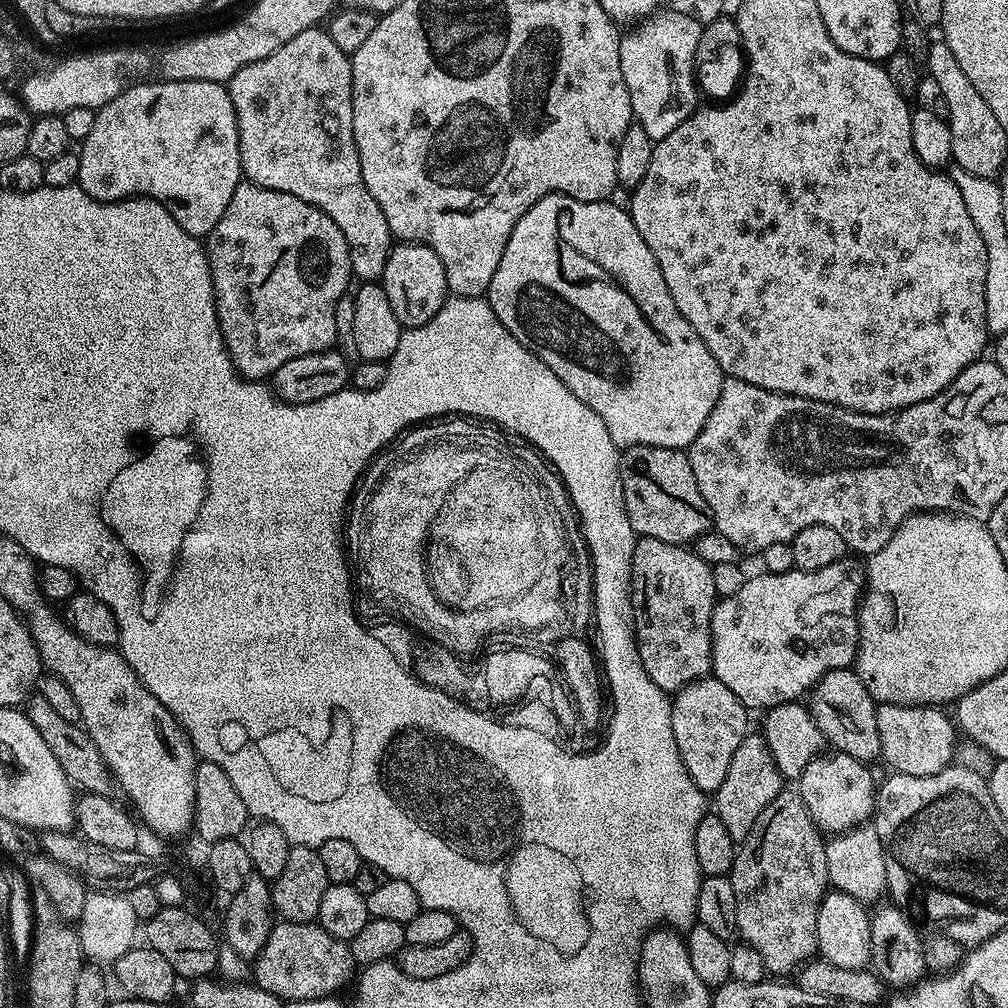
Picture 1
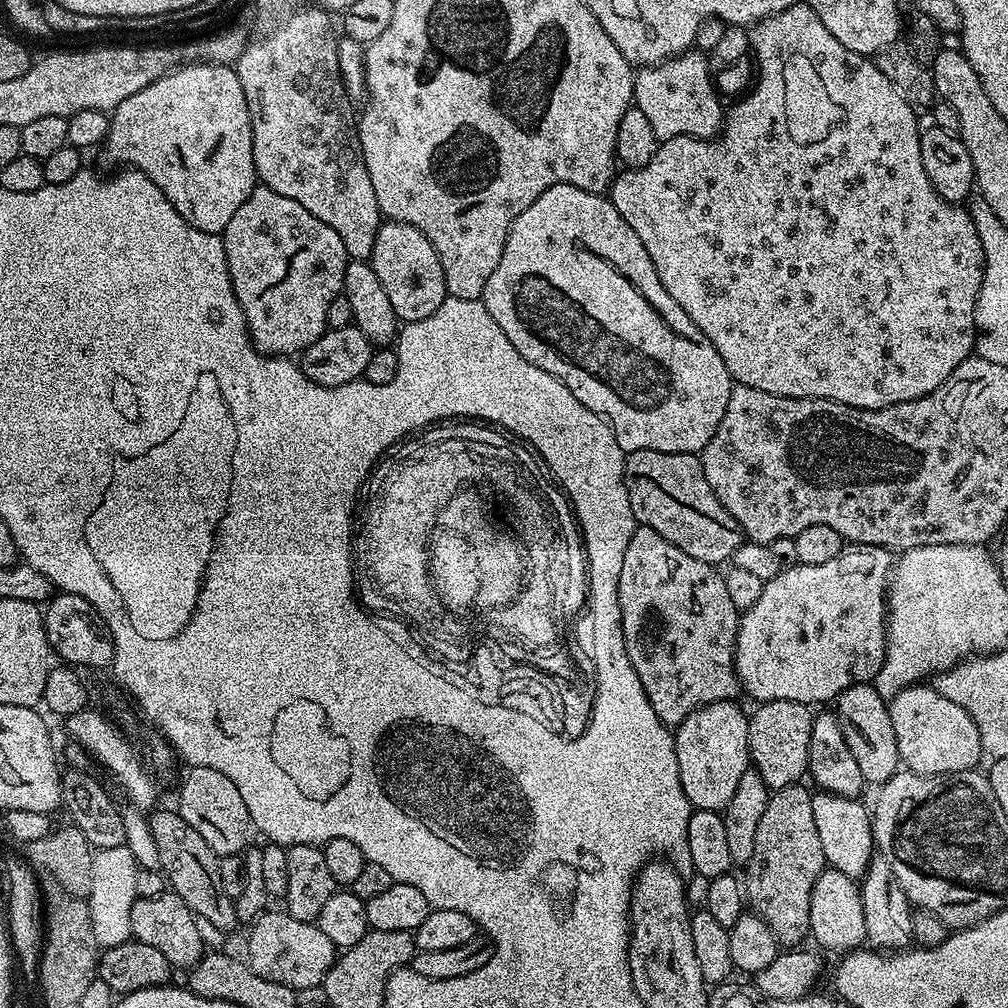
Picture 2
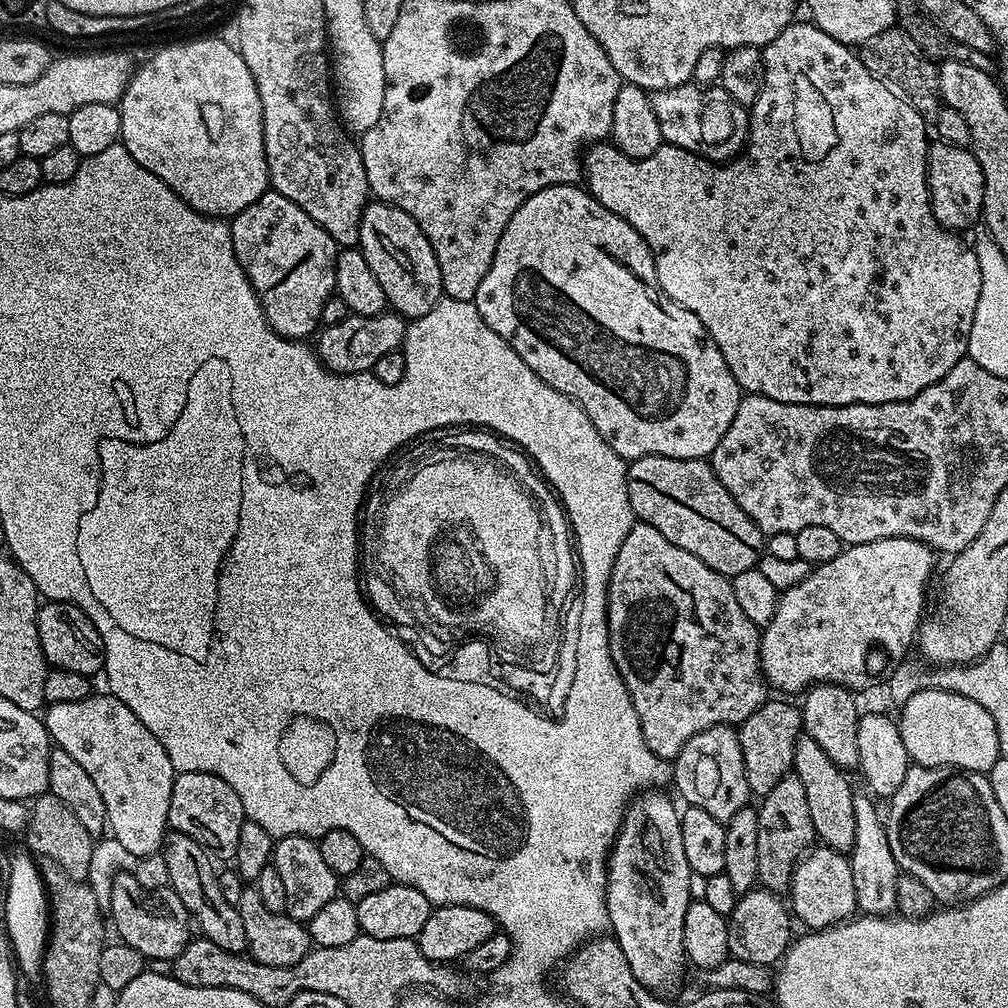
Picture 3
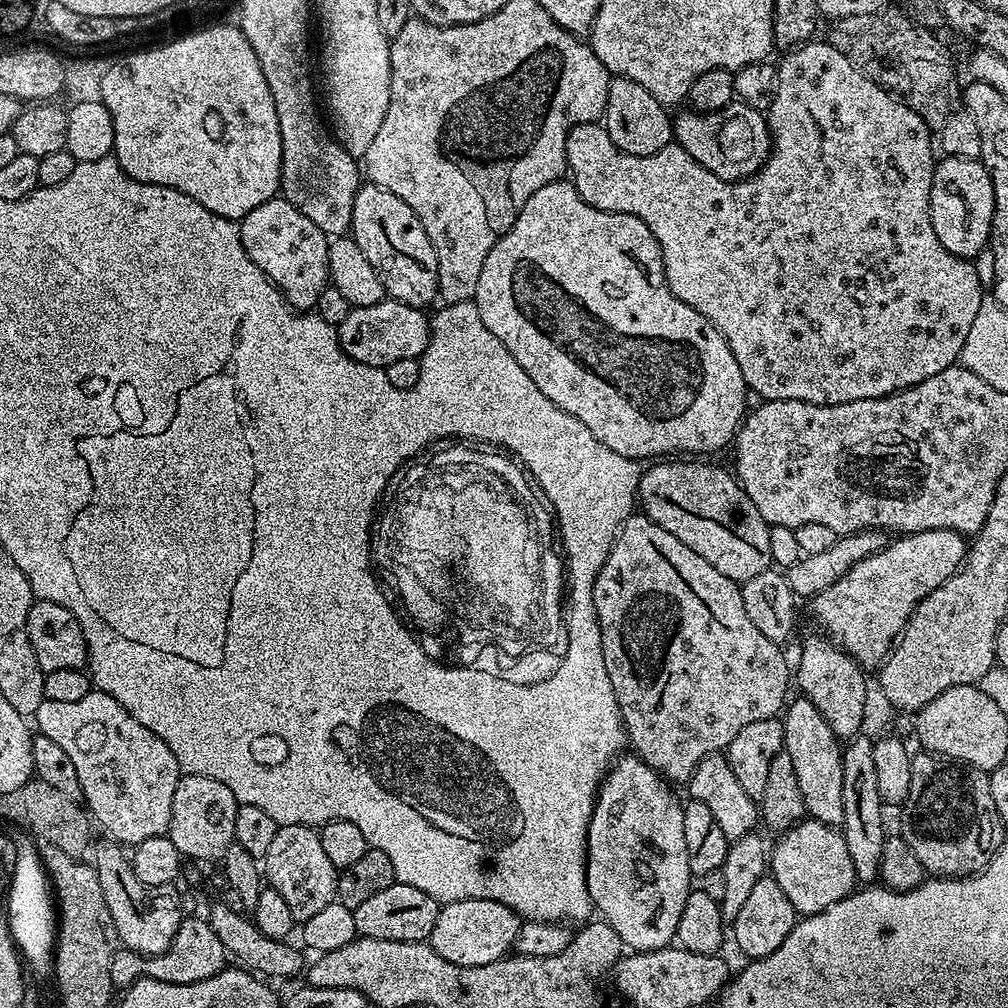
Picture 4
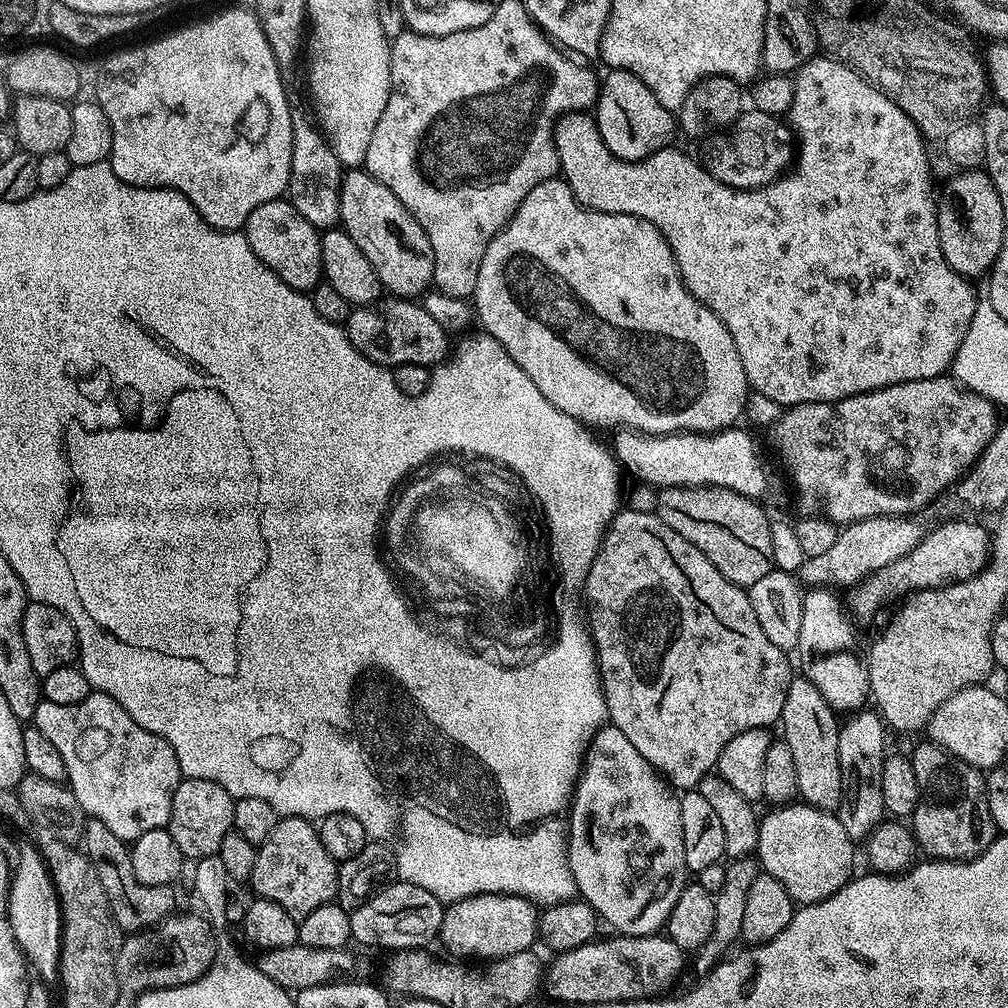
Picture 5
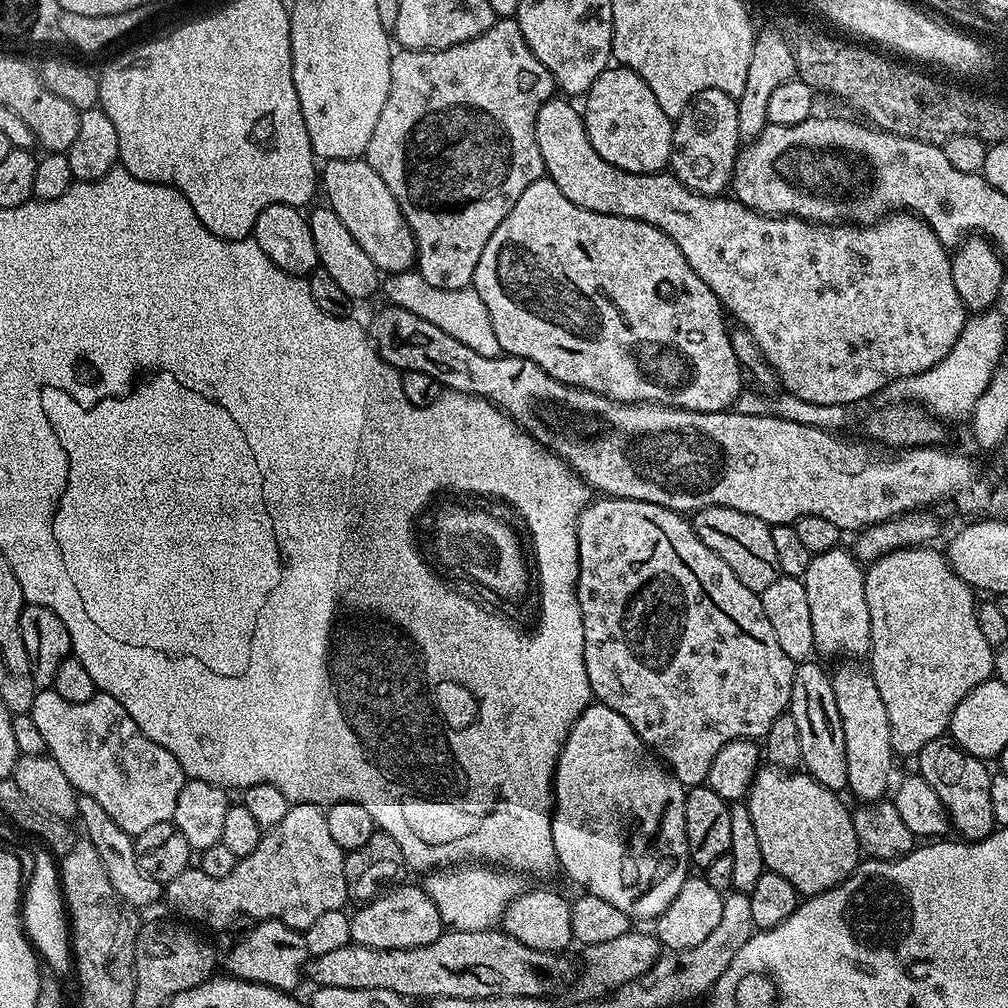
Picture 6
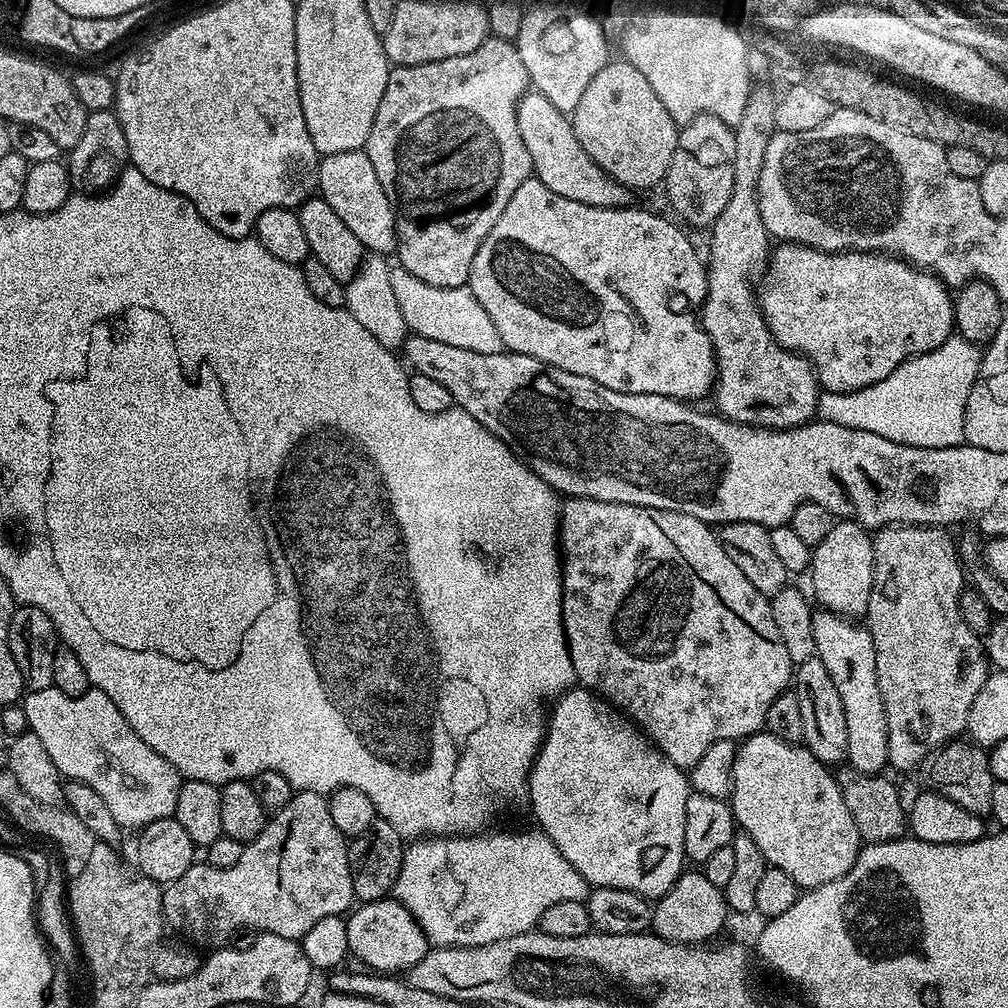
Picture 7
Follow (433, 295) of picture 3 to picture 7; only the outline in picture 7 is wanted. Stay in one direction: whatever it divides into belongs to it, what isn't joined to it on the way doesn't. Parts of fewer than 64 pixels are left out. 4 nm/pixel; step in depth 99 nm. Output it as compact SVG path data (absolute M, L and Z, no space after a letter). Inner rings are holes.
M357 150L323 157L318 169L318 196L319 199L330 202L331 208L338 213L338 218L346 222L347 228L369 253L395 253L394 210L390 206L390 198L386 198L386 190L382 190L382 182L378 182L378 174L374 174L374 166L370 163L367 151Z

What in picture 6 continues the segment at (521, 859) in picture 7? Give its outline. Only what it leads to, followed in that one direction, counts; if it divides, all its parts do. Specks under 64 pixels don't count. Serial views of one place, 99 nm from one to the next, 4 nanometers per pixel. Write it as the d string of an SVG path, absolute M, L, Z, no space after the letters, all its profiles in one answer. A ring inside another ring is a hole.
M449 866L427 873L422 887L438 908L445 929L454 932L487 932L501 923L512 897L522 891L521 877L496 866Z

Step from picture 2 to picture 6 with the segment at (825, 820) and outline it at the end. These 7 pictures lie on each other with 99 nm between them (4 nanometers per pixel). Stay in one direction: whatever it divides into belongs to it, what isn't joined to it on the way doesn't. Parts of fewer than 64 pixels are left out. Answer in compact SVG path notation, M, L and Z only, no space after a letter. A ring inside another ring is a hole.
M800 662L796 665L790 714L798 725L802 742L803 771L831 792L840 794L848 787L846 778L846 738L842 734L842 718L838 718L838 702L834 702L832 677L820 664Z

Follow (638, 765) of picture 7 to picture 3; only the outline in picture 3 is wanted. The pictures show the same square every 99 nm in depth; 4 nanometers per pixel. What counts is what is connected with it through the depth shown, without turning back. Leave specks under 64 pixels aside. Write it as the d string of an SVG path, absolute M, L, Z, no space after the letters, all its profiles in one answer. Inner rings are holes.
M645 790L635 797L624 810L624 822L620 825L620 832L616 836L616 843L608 854L608 885L606 886L606 906L608 907L608 923L611 935L622 946L622 954L626 954L626 962L630 962L630 970L634 970L634 978L642 982L651 992L668 994L668 991L684 976L686 957L684 954L684 931L686 930L686 910L694 899L692 883L694 877L690 870L690 862L686 862L686 849L682 847L682 826L680 825L680 812L672 805L668 796L663 796L660 790Z

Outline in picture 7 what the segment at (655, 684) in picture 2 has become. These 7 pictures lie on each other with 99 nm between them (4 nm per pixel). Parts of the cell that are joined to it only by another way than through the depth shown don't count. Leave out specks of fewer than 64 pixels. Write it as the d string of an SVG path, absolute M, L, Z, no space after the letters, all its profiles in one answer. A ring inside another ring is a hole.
M585 496L579 498L568 498L563 501L560 509L560 527L558 529L558 548L562 553L562 575L564 577L564 589L562 590L562 622L564 623L564 637L568 643L570 650L570 662L576 671L576 680L583 687L601 695L613 708L619 708L637 728L641 729L645 736L655 744L666 758L670 758L670 762L674 762L674 766L690 770L702 758L702 754L706 754L706 750L710 750L710 746L714 746L714 742L722 742L723 740L747 740L754 733L761 731L766 722L766 714L770 714L770 702L774 702L774 698L778 698L778 694L789 691L790 685L794 680L794 665L790 654L786 654L786 645L783 644L782 638L778 635L778 626L774 622L774 614L772 613L772 602L769 597L764 596L758 590L754 590L754 585L746 578L746 574L742 574L742 570L738 570L738 565L730 559L730 554L726 554L726 550L722 546L719 535L714 531L713 525L704 524L698 518L694 518L690 514L682 514L674 510L662 510L661 508L647 508L646 506L638 506L637 504L619 504L618 502L602 502L601 500L591 500Z

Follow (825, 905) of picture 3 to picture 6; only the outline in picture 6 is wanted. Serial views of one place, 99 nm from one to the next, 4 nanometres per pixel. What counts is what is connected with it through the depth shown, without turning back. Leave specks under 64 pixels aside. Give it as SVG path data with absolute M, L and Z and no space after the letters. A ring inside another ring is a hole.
M771 766L761 767L752 780L746 797L750 822L758 834L758 846L762 846L762 858L767 871L782 874L801 897L817 896L819 892L838 886L861 863L860 843L854 834L854 822L850 808L840 801L837 793L822 786L803 770L781 770Z

